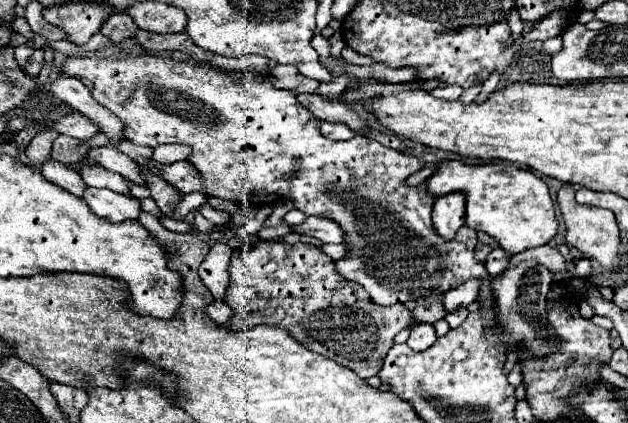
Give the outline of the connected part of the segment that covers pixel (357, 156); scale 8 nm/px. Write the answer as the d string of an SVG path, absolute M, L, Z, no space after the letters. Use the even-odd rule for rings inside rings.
M89 55L89 57L69 57L63 61L63 73L65 75L71 75L71 77L79 77L79 79L89 79L93 83L93 97L95 101L99 101L99 105L103 105L105 109L109 109L113 115L117 115L123 123L123 135L125 139L129 139L131 143L137 143L137 145L149 145L149 147L157 147L161 143L185 143L185 145L191 145L193 147L193 155L191 155L191 163L201 171L203 179L205 179L205 191L213 197L221 197L221 199L229 199L229 201L235 201L235 203L241 203L241 205L271 205L273 201L279 201L279 199L293 199L295 201L295 207L301 209L303 213L307 215L317 215L317 217L329 217L333 219L335 223L339 223L345 231L345 245L349 247L349 255L345 259L339 259L335 261L335 269L349 281L355 281L359 285L365 287L365 291L369 293L369 297L377 303L377 305L393 305L393 303L407 303L407 301L415 301L419 297L427 297L431 293L445 293L449 289L455 289L457 285L469 281L471 277L481 277L483 279L483 287L481 287L481 293L479 293L479 301L483 301L483 307L481 307L481 315L483 315L483 323L485 325L497 325L497 319L493 315L493 295L491 295L491 287L489 287L489 273L485 269L483 263L479 263L475 257L473 257L473 249L477 245L477 233L473 229L469 229L467 225L463 225L455 239L451 241L443 241L435 229L433 229L433 223L431 223L431 207L433 207L433 201L435 197L427 191L425 183L423 185L417 185L417 187L407 187L403 181L413 175L415 171L421 169L421 161L411 157L411 155L405 155L405 153L399 153L395 149L389 149L389 147L383 147L381 143L377 141L371 141L367 139L365 135L355 135L353 139L347 139L347 141L333 141L333 139L327 139L321 135L319 131L319 121L317 117L313 117L313 113L309 113L305 107L301 107L301 103L297 101L295 93L293 91L287 91L287 89L275 89L273 83L269 79L257 79L253 83L243 83L243 81L237 81L235 73L233 71L227 71L227 69L219 69L211 63L201 63L201 61L195 61L195 59L185 59L185 61L179 61L179 59L173 59L173 57L157 57L157 55L139 55L139 57L125 57L125 55L111 55L111 57L99 57L99 55ZM299 157L301 159L301 167L297 169L297 173L291 177L291 179L285 179L285 173L291 171L293 167L293 159Z

